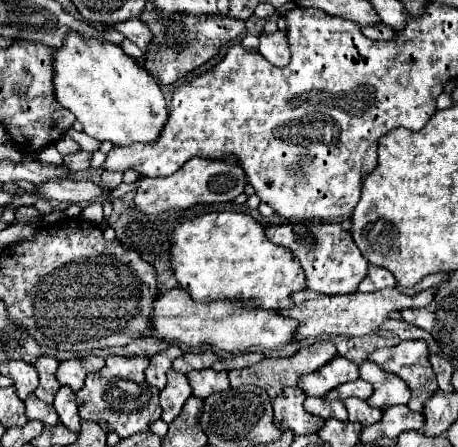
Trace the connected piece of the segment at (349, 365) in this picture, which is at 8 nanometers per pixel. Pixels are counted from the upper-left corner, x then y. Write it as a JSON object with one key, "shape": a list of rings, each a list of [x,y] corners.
{"shape":[[[335,356],[321,370],[315,370],[313,374],[307,374],[305,378],[301,378],[299,388],[307,396],[325,396],[329,390],[337,388],[339,384],[345,384],[357,378],[359,378],[359,366],[353,360]]]}

